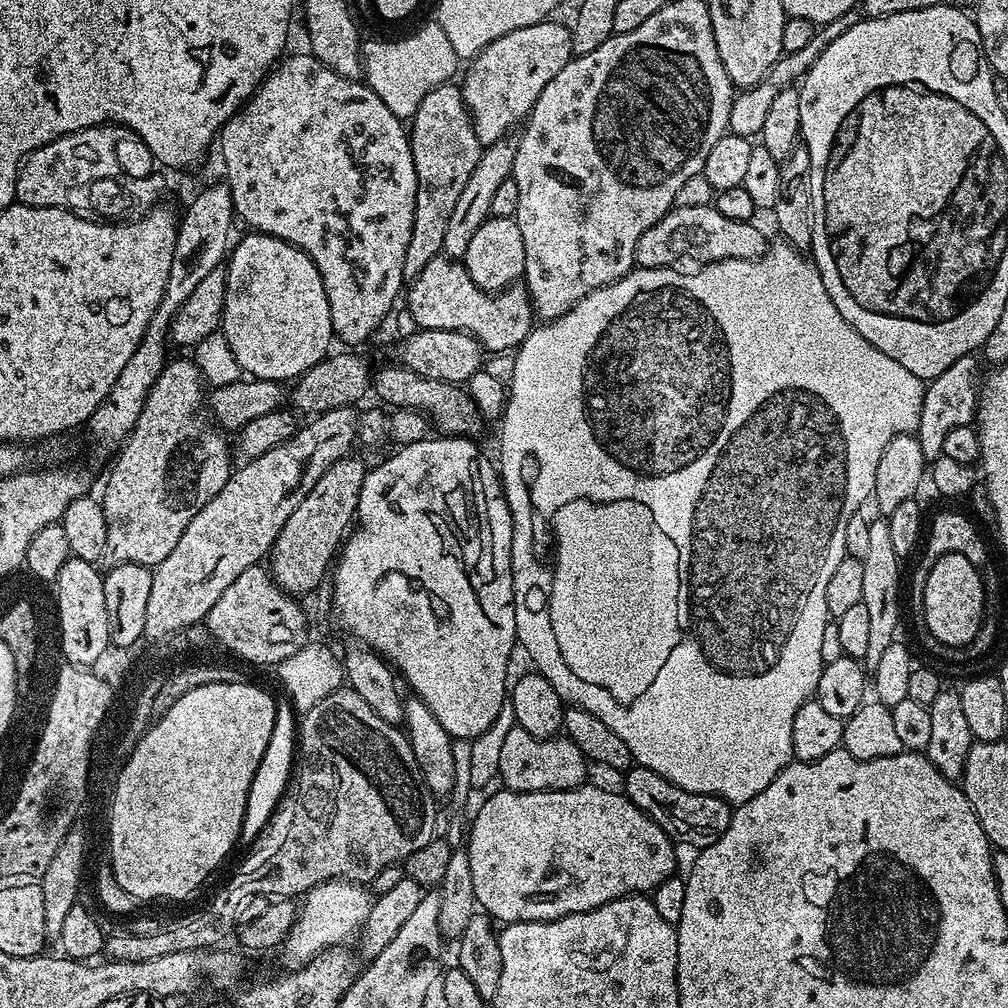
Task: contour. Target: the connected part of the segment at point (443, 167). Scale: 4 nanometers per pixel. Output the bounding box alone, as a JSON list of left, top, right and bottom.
[404,83,482,282]

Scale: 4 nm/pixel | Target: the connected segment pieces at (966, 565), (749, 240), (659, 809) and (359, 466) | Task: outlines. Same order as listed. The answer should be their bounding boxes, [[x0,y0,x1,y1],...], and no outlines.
[[922,552,986,647],[636,204,766,268],[623,766,734,850],[270,454,366,598]]

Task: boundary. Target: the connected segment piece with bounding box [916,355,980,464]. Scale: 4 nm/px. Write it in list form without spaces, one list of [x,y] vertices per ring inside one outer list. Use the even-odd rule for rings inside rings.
[[[975,355],[963,356],[949,370],[929,381],[925,387],[923,406],[919,414],[919,426],[916,435],[922,449],[923,458],[932,463],[943,455],[942,445],[946,435],[957,426],[972,424],[979,408],[980,378],[976,376],[978,364]]]

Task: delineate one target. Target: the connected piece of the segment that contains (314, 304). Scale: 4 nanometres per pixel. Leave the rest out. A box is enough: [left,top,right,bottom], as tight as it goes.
[222,231,334,382]

